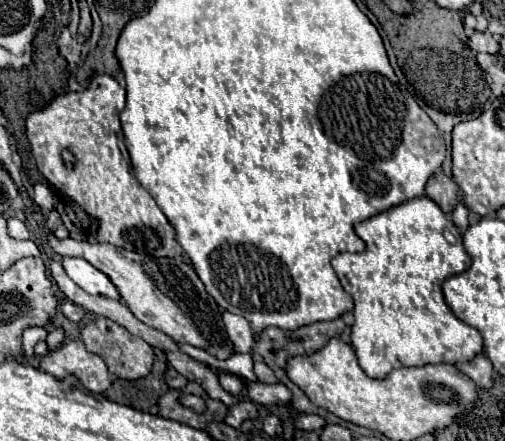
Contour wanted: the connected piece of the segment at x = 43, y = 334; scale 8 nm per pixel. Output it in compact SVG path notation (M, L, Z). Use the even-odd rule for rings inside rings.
M33 326L23 332L23 354L25 358L33 356L33 348L37 342L47 338L48 331L44 327Z

